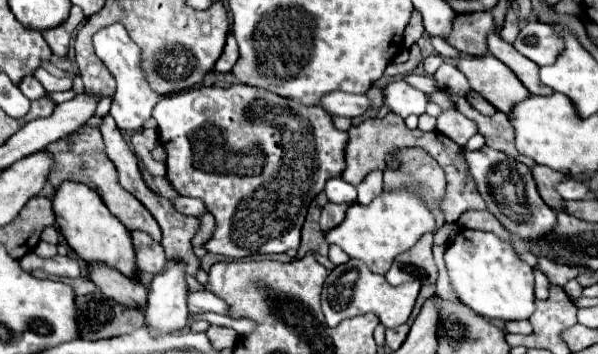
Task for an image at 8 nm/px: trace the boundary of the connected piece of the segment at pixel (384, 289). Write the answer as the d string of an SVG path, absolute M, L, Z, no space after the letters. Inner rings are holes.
M351 259L349 263L339 265L329 273L329 277L323 285L323 293L321 293L321 307L323 307L327 325L331 325L331 327L335 327L339 321L347 319L347 317L375 313L379 317L379 321L389 329L389 327L399 327L401 323L405 323L409 319L417 295L419 295L417 281L393 287L387 283L387 279L383 275L375 275L365 263Z

